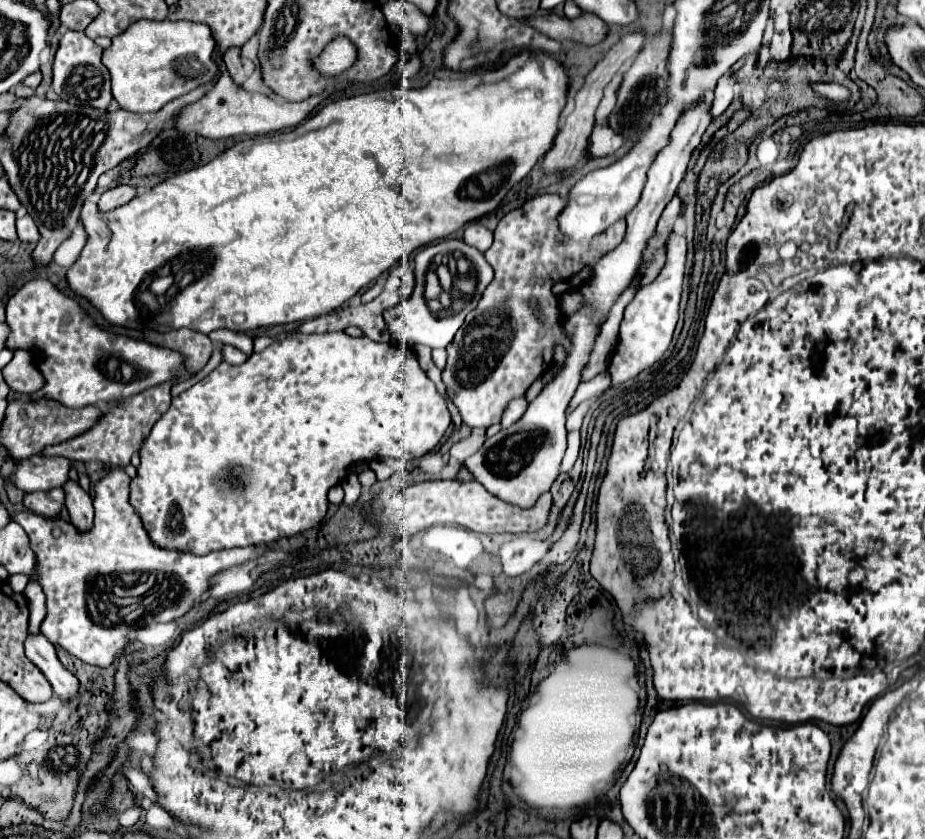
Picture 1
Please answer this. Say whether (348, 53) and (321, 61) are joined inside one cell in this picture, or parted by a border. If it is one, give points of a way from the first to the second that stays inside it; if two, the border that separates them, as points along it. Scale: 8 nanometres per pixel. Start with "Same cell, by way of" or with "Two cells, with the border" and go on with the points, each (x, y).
Same cell, by way of (334, 57)

